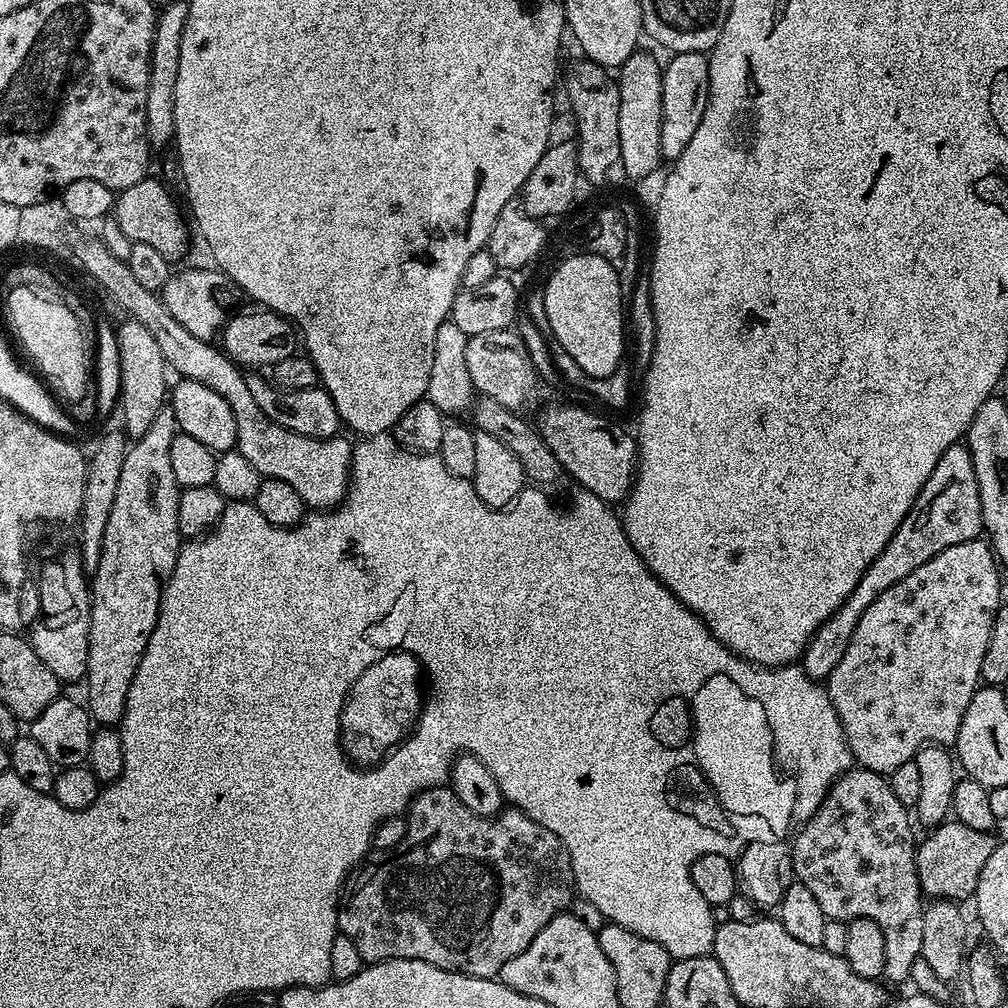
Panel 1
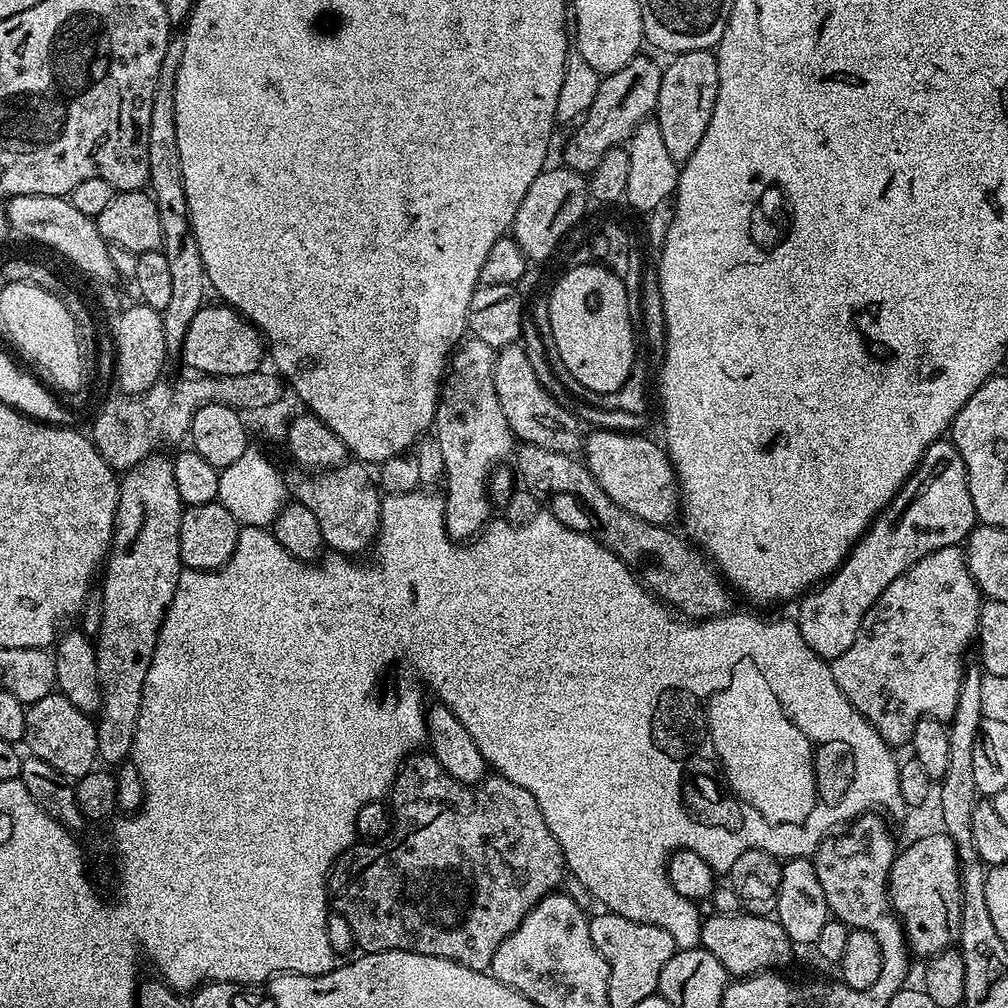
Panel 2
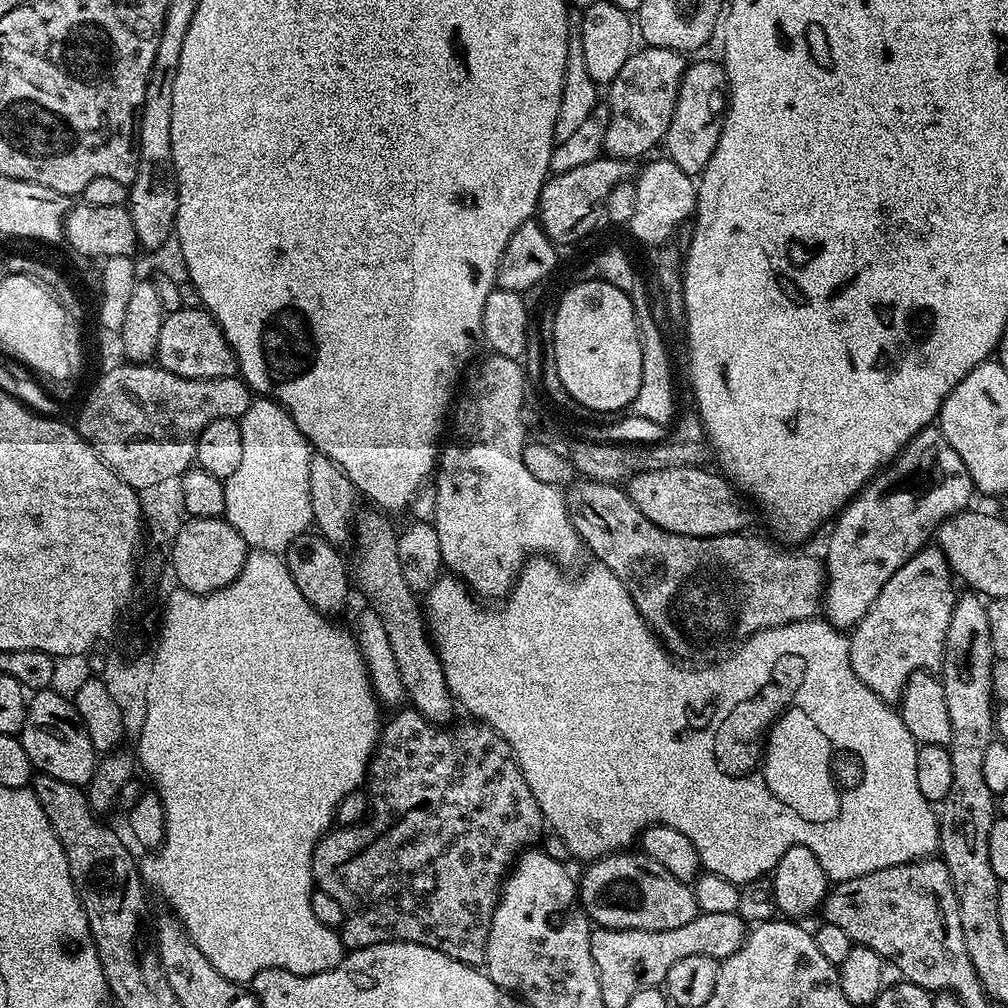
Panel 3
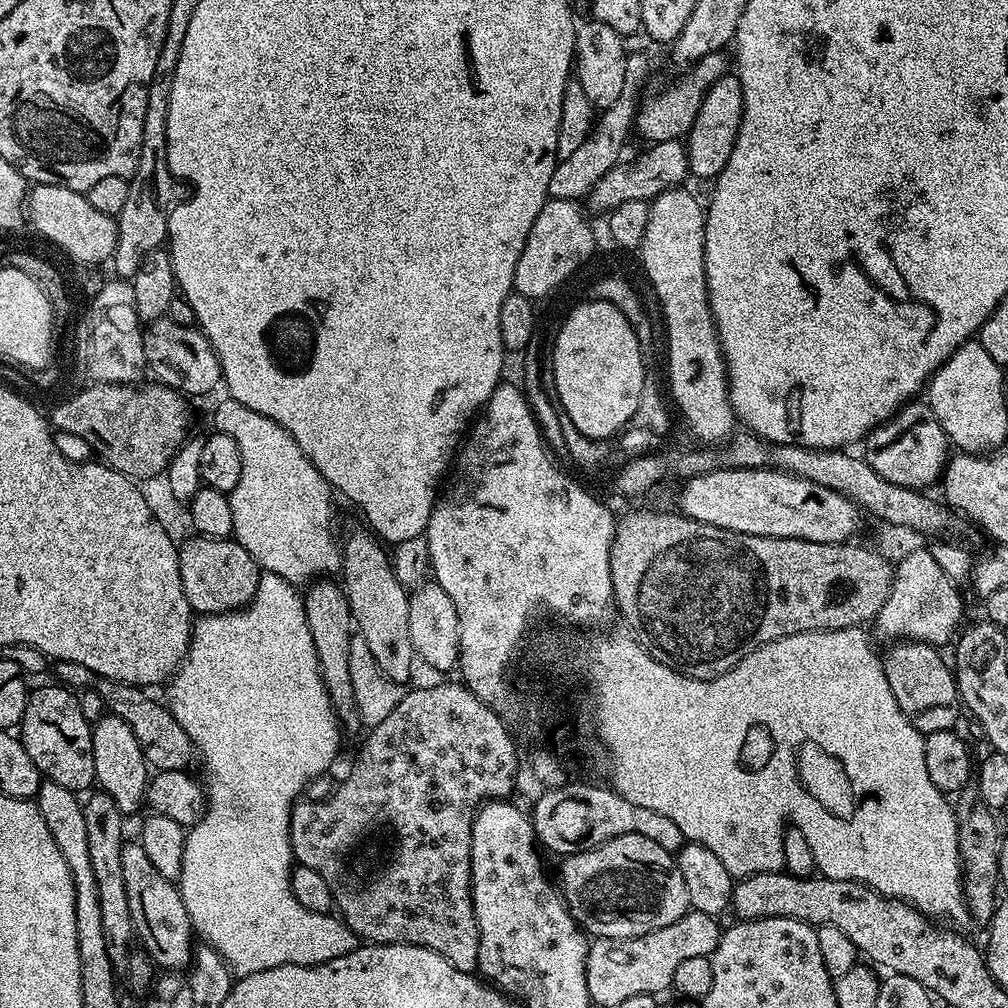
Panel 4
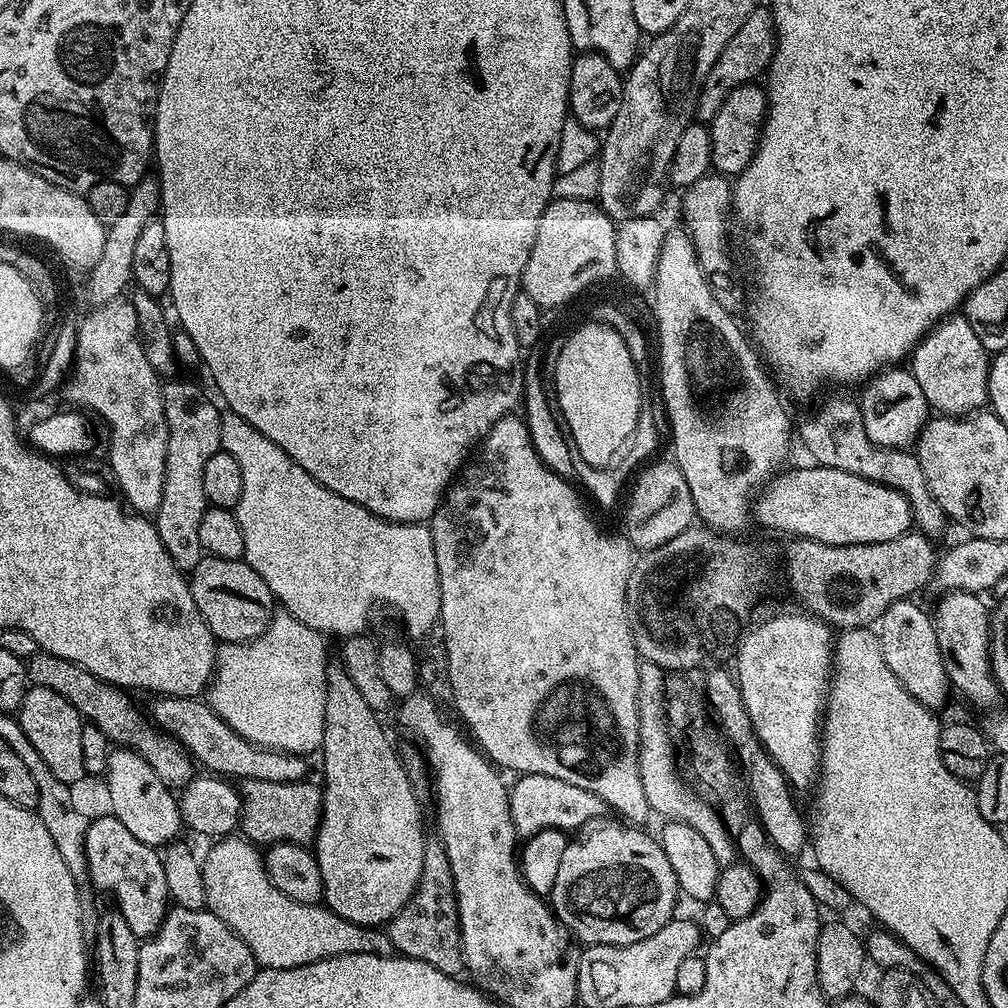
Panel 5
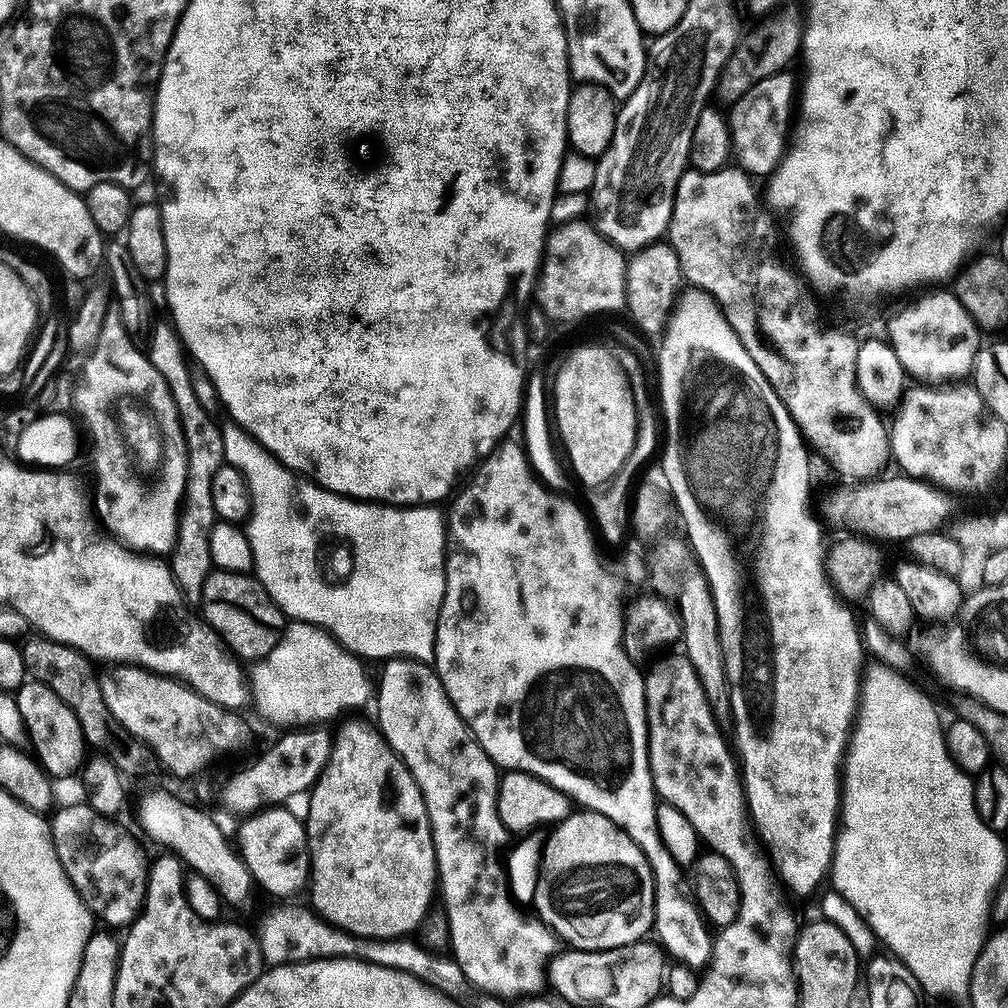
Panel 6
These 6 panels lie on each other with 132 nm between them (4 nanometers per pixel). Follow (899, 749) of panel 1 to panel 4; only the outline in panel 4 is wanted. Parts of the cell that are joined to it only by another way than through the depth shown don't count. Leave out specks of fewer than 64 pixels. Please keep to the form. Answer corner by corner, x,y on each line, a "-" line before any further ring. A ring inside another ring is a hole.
927,547
916,548
913,552
908,552
901,558
900,564
895,565
892,578
892,589
882,606
882,610
876,615
874,627
875,635
887,642
900,642
906,640
918,640
921,644
931,644
933,646
944,646
948,639
957,635
961,627
960,619
964,616
964,600
960,597
961,589
951,580
942,574
942,566
934,562
931,551

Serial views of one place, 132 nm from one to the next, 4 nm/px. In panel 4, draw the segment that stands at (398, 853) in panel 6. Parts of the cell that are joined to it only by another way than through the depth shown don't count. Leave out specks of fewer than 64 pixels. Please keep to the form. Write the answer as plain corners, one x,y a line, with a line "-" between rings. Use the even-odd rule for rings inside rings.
320,578
307,585
303,593
306,622
310,626
310,638
314,638
314,650
318,654
320,673
328,690
336,718
345,729
358,724
353,683
350,680
350,644
354,635
352,611
343,587
332,578

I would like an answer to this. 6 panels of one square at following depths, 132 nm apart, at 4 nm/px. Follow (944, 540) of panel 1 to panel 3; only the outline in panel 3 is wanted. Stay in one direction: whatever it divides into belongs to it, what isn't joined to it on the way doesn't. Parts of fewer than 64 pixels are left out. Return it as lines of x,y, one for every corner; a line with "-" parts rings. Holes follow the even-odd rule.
929,426
922,429
912,441
904,447
900,455
888,465
887,468
876,473
868,484
858,493
857,496
849,500
846,507
840,509
835,517
834,523
831,525
832,533
828,536
828,560
826,559
826,583
824,585
824,595
822,597
822,616
832,627
841,630
851,630
856,627
856,623
866,614
866,610
870,610
870,606
874,602
874,598
878,598
878,594
882,594
882,586
886,586
886,582
890,582
890,577
897,570
902,570
902,566
906,566
906,562
914,553
920,551
933,539
934,533
944,521
950,519
951,516
957,516
958,513
965,511
969,507
968,504
974,497
974,489
972,487
972,479
966,470
966,462
962,462
962,458
958,454
958,450
954,450
954,446
950,446
950,442
946,442
946,438
941,434
939,427

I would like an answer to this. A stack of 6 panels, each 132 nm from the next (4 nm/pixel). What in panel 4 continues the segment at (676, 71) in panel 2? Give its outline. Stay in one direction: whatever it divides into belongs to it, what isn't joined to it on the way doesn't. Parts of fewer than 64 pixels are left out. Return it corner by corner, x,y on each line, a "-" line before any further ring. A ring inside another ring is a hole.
726,74
706,90
702,106
698,106
698,118
694,118
694,126
690,126
686,137
688,171
693,177
715,181
726,162
730,162
730,150
734,150
734,142
738,138
743,109
739,76

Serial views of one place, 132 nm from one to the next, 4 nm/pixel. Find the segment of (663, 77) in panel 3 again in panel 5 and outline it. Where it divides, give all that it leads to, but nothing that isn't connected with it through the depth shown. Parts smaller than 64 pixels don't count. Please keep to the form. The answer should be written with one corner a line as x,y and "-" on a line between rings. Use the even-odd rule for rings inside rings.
757,6
750,14
750,18
746,18
746,22
742,22
742,26
736,31
734,38
730,38
730,42
726,46
726,50
722,50
718,62
714,62
714,66
704,83
704,90
700,93
699,119
704,122
711,122
718,114
722,104
726,102
726,98
730,98
734,89
739,84
759,81
772,67
772,59
775,57
776,23
772,17
771,7

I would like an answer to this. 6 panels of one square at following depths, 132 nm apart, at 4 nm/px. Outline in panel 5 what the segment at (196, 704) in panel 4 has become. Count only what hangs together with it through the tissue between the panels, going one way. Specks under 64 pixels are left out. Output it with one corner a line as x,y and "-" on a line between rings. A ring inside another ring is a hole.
287,614
273,615
268,623
267,633
260,637
258,642
245,642
243,644
229,644
227,642
219,645
216,653
216,671
213,672
211,681
206,689
206,703
225,720
229,726
238,734
252,744
260,745
261,748
279,750
282,753
309,754
321,747
324,743
324,715
326,714
326,694
328,690
328,673
330,662
328,662
328,648
324,645
325,633
316,632
310,626
298,622
298,618
-
232,834
227,838
220,838
208,852
208,857
203,857
204,881
206,882
207,907
230,930
234,930
250,946
257,965
261,969
266,968
297,968
313,964
319,960
329,960
342,954
378,954
379,956
391,956
394,949
388,937
387,931
379,927
365,928
363,924
355,924
338,914
334,914
323,903
303,904
294,902
282,894
270,882
268,871
264,868
264,858
261,849
247,838

